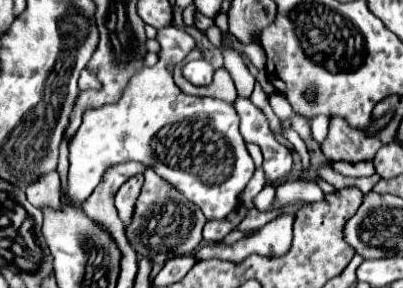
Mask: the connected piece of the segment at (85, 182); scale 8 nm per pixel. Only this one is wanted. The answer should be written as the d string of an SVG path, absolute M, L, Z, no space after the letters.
M166 26L158 30L156 40L162 46L160 62L154 68L144 68L142 72L138 72L138 76L130 80L120 102L106 104L102 108L86 112L82 126L70 144L68 196L74 202L84 202L94 192L94 188L98 186L100 178L108 172L108 168L136 160L150 166L158 176L162 176L174 188L178 188L190 202L198 204L206 218L226 218L238 206L238 196L254 174L254 162L238 130L238 114L234 106L230 106L228 102L190 96L184 94L174 84L172 74L166 70L166 64L176 64L194 50L196 44L192 36L188 36L184 30L178 30L174 26Z

